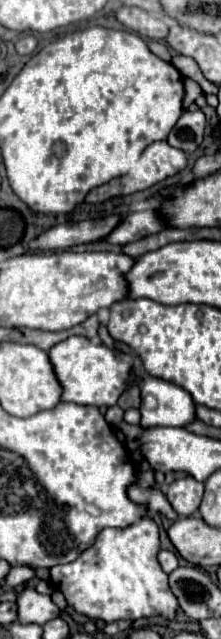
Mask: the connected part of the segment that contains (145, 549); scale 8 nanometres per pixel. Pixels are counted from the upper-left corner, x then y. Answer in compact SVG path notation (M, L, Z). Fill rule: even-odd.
M146 517L138 523L126 527L126 529L106 529L98 535L94 547L90 551L84 551L74 563L58 565L50 569L50 579L60 589L68 601L70 607L74 607L78 613L86 615L88 619L100 619L104 623L114 621L136 621L142 617L160 615L164 619L174 619L176 611L180 609L176 595L170 591L168 575L162 571L156 555L160 551L160 539L158 539L158 527L156 523Z

